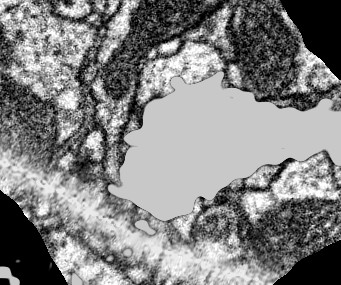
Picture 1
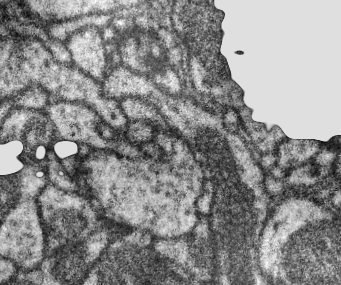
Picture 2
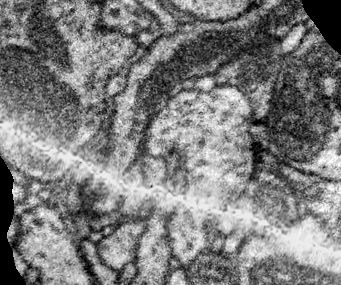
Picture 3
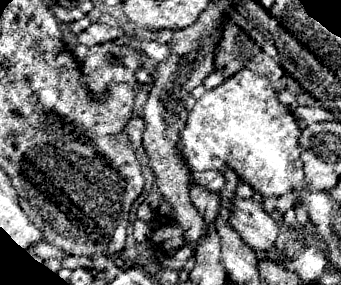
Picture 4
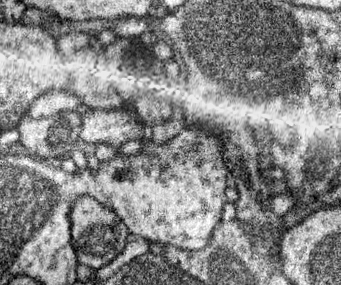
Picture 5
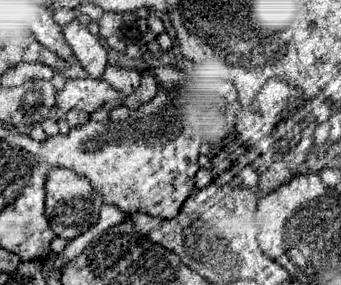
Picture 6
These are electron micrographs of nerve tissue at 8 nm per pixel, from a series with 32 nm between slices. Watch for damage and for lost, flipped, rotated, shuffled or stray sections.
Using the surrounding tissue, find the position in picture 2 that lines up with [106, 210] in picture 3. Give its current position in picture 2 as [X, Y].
[125, 51]

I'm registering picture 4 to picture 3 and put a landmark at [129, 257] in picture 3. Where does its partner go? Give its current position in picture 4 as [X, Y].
[222, 274]

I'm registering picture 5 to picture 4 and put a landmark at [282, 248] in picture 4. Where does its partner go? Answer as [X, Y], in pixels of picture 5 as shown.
[65, 132]

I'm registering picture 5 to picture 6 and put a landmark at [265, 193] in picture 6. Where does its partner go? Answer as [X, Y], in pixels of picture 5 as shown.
[293, 224]

